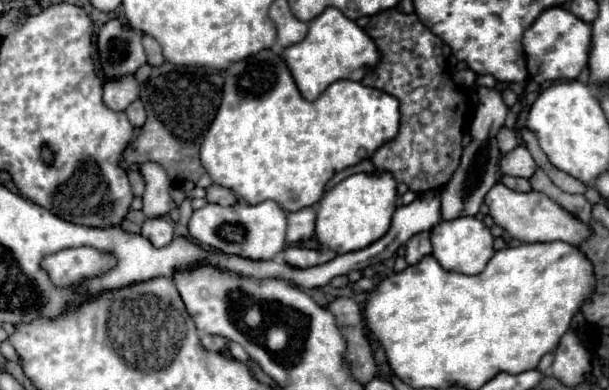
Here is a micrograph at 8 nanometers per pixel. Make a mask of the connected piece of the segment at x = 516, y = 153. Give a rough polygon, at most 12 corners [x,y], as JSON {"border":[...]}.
{"border":[[524,145],[500,161],[506,175],[530,179],[538,165]]}

